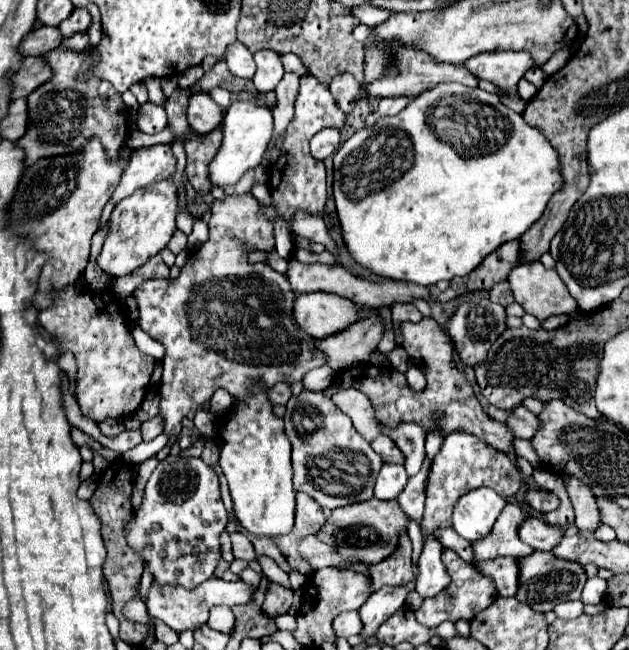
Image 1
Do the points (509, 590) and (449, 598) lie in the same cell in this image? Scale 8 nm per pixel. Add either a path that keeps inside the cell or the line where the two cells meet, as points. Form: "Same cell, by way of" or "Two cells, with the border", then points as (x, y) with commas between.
Two cells, with the border (471, 562), (471, 564), (474, 565), (474, 567), (477, 567), (477, 570), (481, 574), (488, 576), (488, 579), (491, 579), (495, 583), (499, 596)

